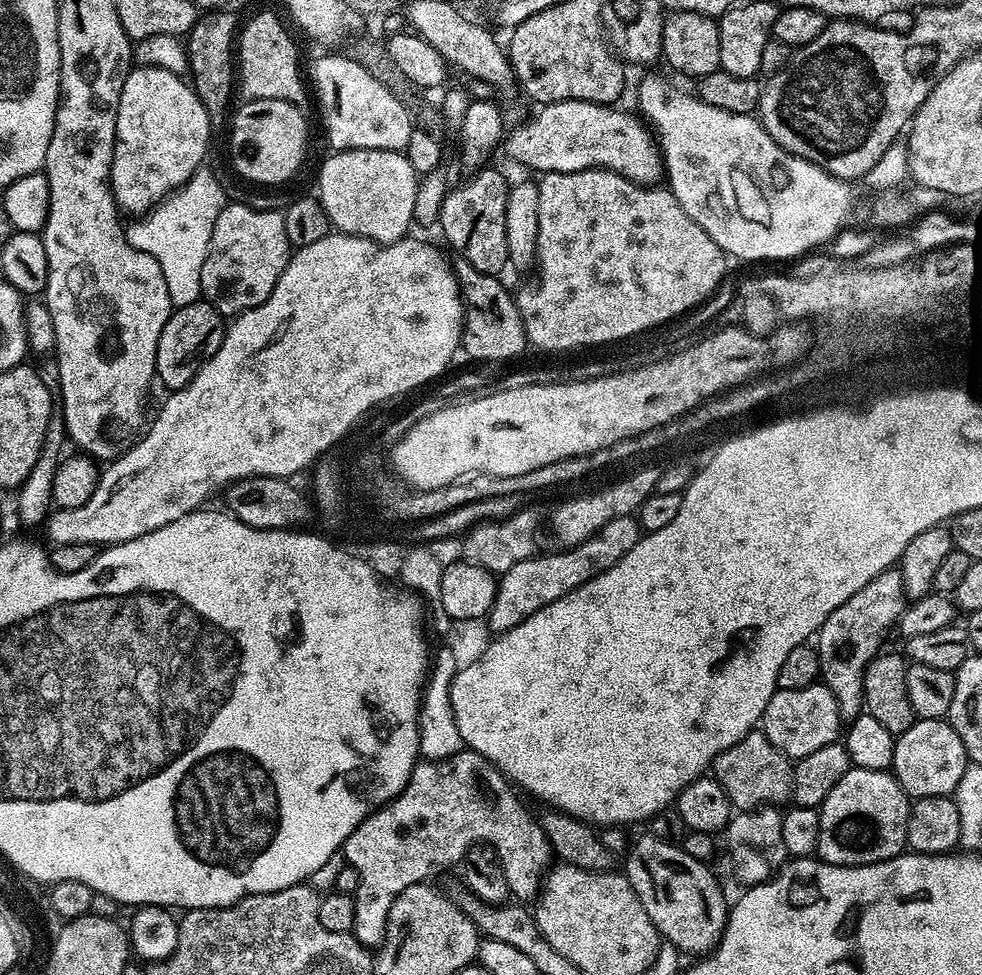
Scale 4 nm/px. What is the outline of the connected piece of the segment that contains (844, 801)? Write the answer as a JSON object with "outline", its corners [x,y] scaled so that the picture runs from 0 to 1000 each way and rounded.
{"outline":[[[865,788],[834,828],[834,881],[853,888],[874,888],[918,877],[925,864],[926,828],[927,817],[907,791]]]}

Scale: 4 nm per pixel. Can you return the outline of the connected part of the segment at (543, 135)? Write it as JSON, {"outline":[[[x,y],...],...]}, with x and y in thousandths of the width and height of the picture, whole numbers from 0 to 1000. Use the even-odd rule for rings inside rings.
{"outline":[[[577,103],[553,108],[535,127],[518,134],[511,153],[525,168],[547,172],[547,177],[588,176],[616,172],[633,178],[647,189],[669,188],[674,181],[674,161],[668,141],[651,118],[630,115],[630,110]]]}

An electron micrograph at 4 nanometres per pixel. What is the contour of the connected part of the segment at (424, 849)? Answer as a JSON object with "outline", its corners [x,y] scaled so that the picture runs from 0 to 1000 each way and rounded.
{"outline":[[[480,769],[468,770],[453,779],[429,778],[411,809],[396,825],[390,825],[377,834],[350,865],[348,878],[351,878],[352,886],[365,894],[365,909],[360,916],[360,948],[357,954],[364,966],[376,974],[382,973],[391,964],[397,929],[401,929],[405,917],[409,917],[413,909],[435,904],[440,901],[436,898],[459,886],[460,889],[467,887],[475,872],[489,867],[499,869],[507,876],[511,884],[511,896],[515,896],[518,916],[522,920],[526,919],[526,924],[541,924],[552,910],[554,895],[563,885],[564,875],[549,840],[545,836],[542,838],[530,826],[524,814],[522,805],[510,796],[498,779]]]}

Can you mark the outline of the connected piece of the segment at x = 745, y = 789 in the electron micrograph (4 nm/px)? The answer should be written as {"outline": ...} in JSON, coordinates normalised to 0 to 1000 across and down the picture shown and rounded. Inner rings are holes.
{"outline":[[[767,749],[760,753],[760,757],[756,757],[756,761],[747,761],[743,769],[731,773],[725,781],[723,792],[751,830],[765,831],[798,827],[807,821],[808,787],[808,781],[790,768],[777,749]]]}

